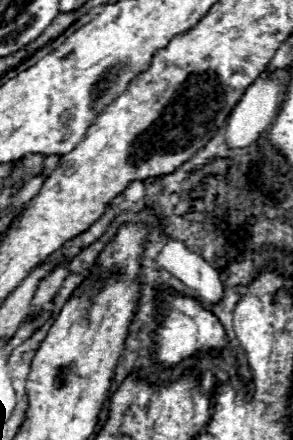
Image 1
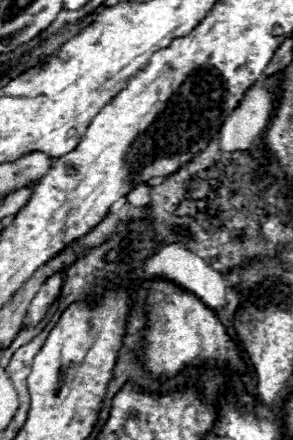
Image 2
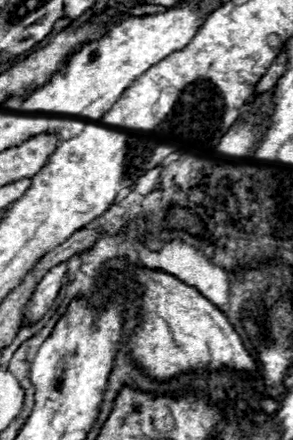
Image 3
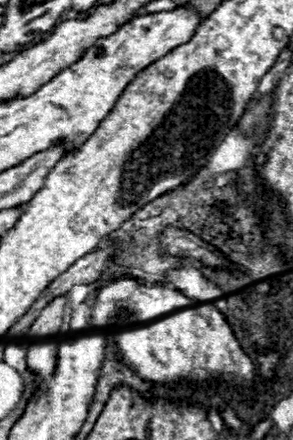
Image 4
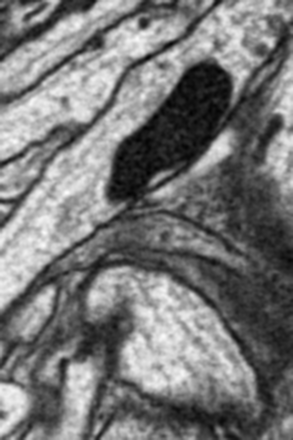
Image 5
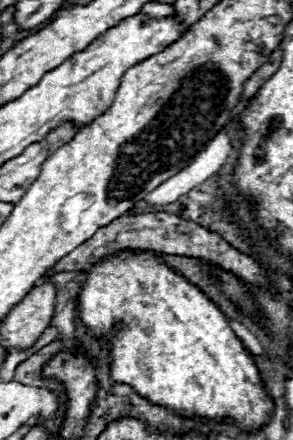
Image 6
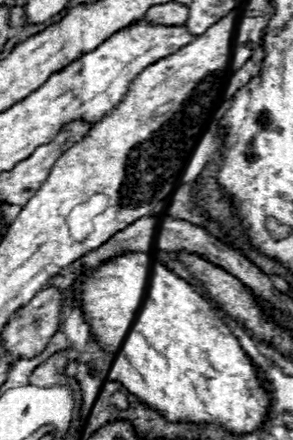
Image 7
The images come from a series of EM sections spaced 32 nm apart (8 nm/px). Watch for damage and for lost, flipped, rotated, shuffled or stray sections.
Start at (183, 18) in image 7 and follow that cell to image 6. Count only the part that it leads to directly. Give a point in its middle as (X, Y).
(154, 10)

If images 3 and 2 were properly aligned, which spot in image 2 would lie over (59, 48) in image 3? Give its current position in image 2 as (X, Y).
(63, 35)

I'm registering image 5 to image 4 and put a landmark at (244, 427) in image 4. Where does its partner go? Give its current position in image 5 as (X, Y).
(247, 436)

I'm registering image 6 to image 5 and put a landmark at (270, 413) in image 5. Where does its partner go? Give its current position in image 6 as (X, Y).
(270, 413)

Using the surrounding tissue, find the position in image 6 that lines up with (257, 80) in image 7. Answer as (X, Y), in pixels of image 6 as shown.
(271, 85)

